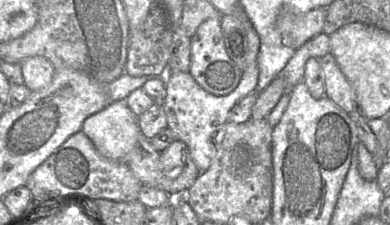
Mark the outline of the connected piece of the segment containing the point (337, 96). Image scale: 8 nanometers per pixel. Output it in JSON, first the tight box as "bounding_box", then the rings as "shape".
{"bounding_box":[318,53,358,113],"shape":[[[331,53],[318,58],[325,77],[325,96],[346,113],[358,110],[354,90]]]}

